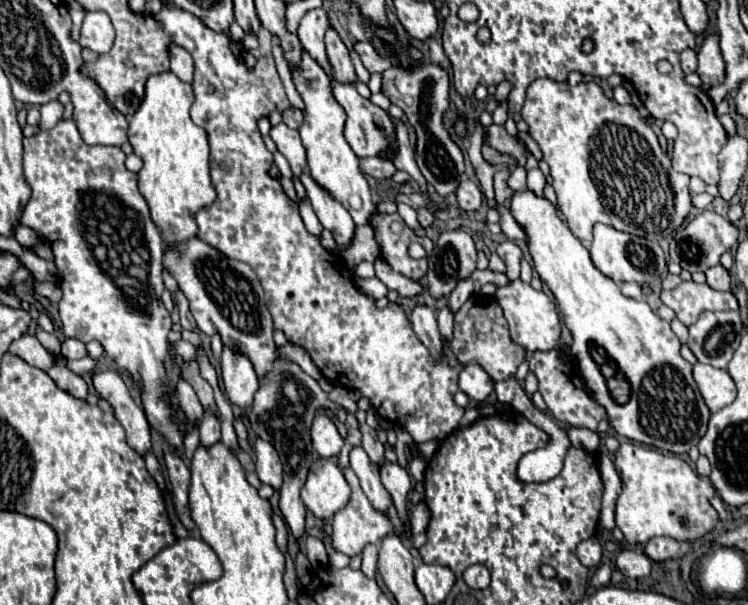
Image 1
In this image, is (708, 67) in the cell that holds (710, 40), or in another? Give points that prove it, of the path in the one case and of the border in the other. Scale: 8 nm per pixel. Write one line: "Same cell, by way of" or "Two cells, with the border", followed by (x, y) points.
Same cell, by way of (707, 54)

